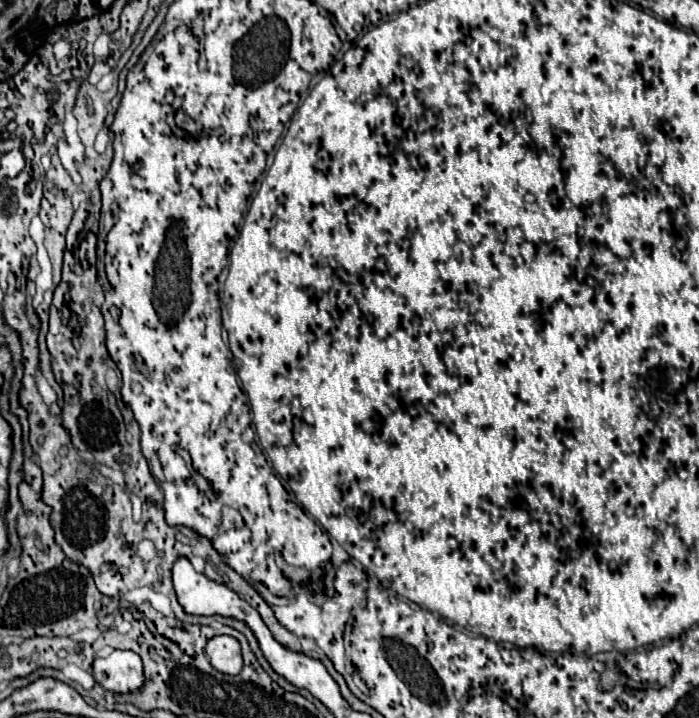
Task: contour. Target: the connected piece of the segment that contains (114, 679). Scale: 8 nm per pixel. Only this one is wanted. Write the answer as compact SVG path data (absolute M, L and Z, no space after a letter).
M113 650L105 658L95 658L93 676L109 692L131 692L131 690L137 690L143 684L141 658L139 658L139 654L135 654L131 650Z

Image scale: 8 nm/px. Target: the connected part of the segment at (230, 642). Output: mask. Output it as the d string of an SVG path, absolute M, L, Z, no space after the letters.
M213 636L207 642L207 654L211 664L225 674L239 674L243 668L241 660L241 644L233 636Z

